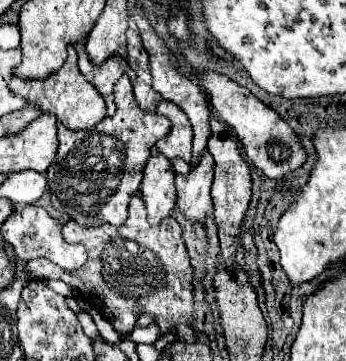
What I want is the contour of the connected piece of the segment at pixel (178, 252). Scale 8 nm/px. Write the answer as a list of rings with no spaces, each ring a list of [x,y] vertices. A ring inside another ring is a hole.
[[[135,193],[129,203],[129,217],[121,227],[111,223],[81,227],[69,219],[63,225],[63,239],[67,243],[83,243],[89,251],[87,263],[75,271],[65,271],[45,258],[33,259],[27,263],[27,273],[31,277],[59,280],[71,285],[87,303],[95,305],[119,333],[133,331],[137,321],[135,311],[139,311],[155,315],[161,333],[175,327],[181,341],[191,343],[197,339],[197,331],[191,323],[195,269],[181,239],[181,227],[175,219],[165,219],[159,225],[151,225],[147,221],[145,201],[139,193]]]

